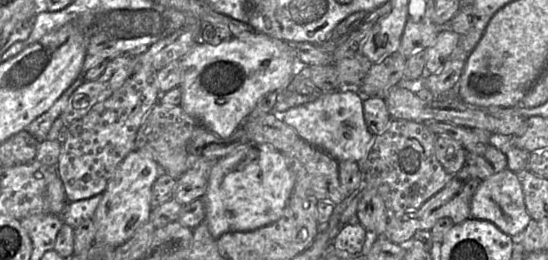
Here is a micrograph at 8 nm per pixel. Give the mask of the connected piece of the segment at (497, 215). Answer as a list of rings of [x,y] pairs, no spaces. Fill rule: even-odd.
[[[505,169],[482,181],[472,197],[470,213],[471,218],[489,221],[511,237],[521,234],[532,219],[525,206],[519,174]]]

